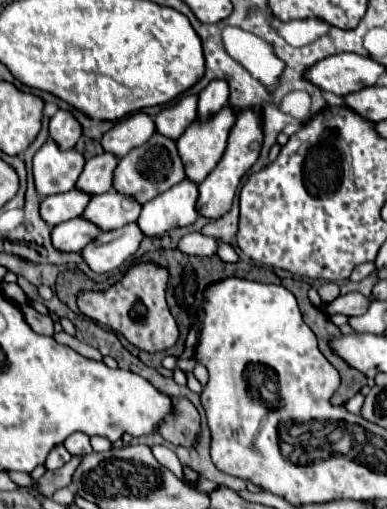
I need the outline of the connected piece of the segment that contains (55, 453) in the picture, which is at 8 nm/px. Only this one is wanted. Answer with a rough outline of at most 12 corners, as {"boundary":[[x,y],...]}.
{"boundary":[[63,444],[49,452],[45,468],[57,470],[71,460]]}

